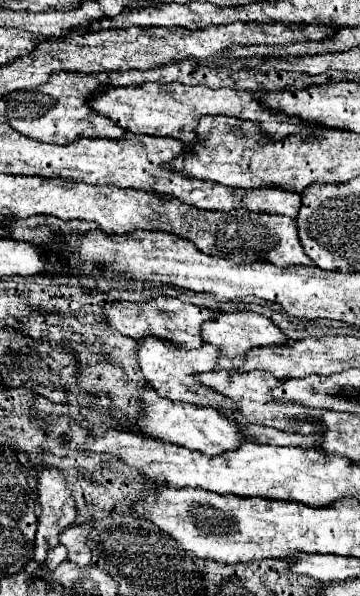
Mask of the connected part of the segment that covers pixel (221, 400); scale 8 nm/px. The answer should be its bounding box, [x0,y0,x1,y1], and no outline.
[138,337,238,411]

